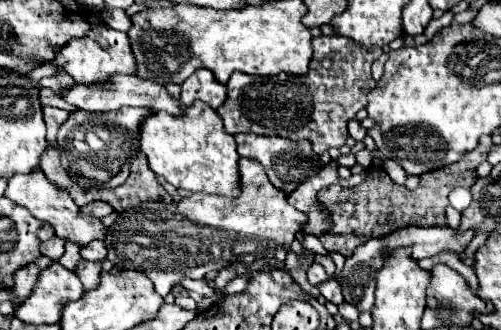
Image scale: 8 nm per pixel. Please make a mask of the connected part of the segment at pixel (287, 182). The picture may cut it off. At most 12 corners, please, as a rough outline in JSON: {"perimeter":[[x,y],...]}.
{"perimeter":[[236,134],[238,154],[262,164],[282,192],[320,170],[310,142]]}

